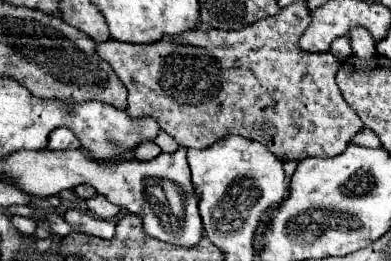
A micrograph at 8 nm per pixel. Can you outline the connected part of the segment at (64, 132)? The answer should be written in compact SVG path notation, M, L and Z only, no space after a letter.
M56 128L50 134L50 142L48 142L50 150L68 150L68 148L80 148L78 138L74 136L74 132L70 128Z

